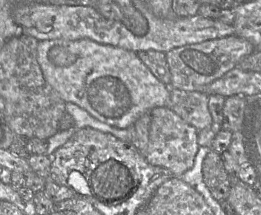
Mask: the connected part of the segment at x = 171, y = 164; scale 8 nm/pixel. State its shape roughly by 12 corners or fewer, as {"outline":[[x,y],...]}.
{"outline":[[168,106],[152,109],[144,157],[174,177],[193,167],[197,129]]}

